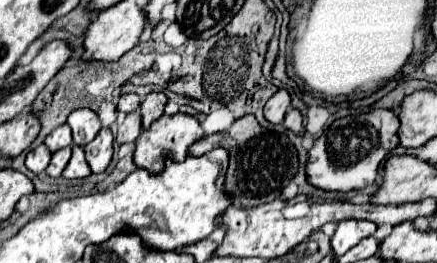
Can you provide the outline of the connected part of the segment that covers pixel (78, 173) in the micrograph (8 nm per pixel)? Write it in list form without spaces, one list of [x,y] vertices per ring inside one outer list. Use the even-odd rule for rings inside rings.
[[[73,147],[73,155],[71,155],[71,161],[67,163],[65,171],[63,171],[63,177],[65,179],[83,179],[91,175],[91,169],[85,161],[85,153],[81,147]]]

